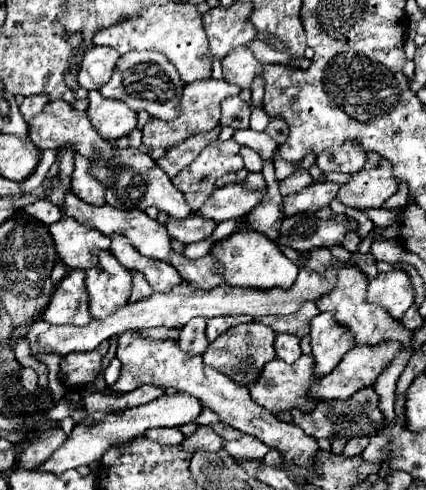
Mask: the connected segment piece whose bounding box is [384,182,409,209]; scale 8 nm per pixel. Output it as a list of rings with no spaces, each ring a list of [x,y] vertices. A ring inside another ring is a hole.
[[[399,182],[398,183],[398,193],[392,197],[392,199],[388,199],[386,201],[386,209],[402,209],[404,205],[406,205],[406,201],[408,201],[409,187],[406,183]]]

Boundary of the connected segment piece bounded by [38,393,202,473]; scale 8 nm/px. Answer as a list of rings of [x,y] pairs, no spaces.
[[[176,393],[176,395],[162,395],[150,401],[148,405],[140,405],[140,407],[126,409],[122,413],[106,415],[102,421],[92,421],[92,423],[82,421],[72,429],[68,441],[60,449],[56,449],[56,453],[52,453],[52,457],[48,457],[48,461],[44,461],[44,467],[40,467],[38,471],[64,473],[80,465],[92,465],[104,455],[104,451],[108,451],[108,447],[128,445],[130,441],[134,441],[136,437],[142,437],[146,429],[152,429],[152,427],[180,427],[184,423],[194,421],[200,415],[200,411],[202,411],[202,403],[198,399],[186,393]]]

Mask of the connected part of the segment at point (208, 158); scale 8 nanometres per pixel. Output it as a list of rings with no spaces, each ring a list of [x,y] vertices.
[[[214,141],[208,145],[194,163],[182,169],[174,179],[174,187],[180,189],[186,197],[186,203],[192,211],[198,211],[204,201],[214,191],[214,183],[218,177],[226,173],[236,173],[244,167],[240,157],[240,145],[230,141]]]

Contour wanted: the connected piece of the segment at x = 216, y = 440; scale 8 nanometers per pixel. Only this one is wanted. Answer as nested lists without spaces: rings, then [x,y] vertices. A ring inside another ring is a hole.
[[[198,427],[180,445],[182,445],[184,451],[196,453],[196,451],[220,451],[222,449],[222,443],[224,441],[210,427]]]

